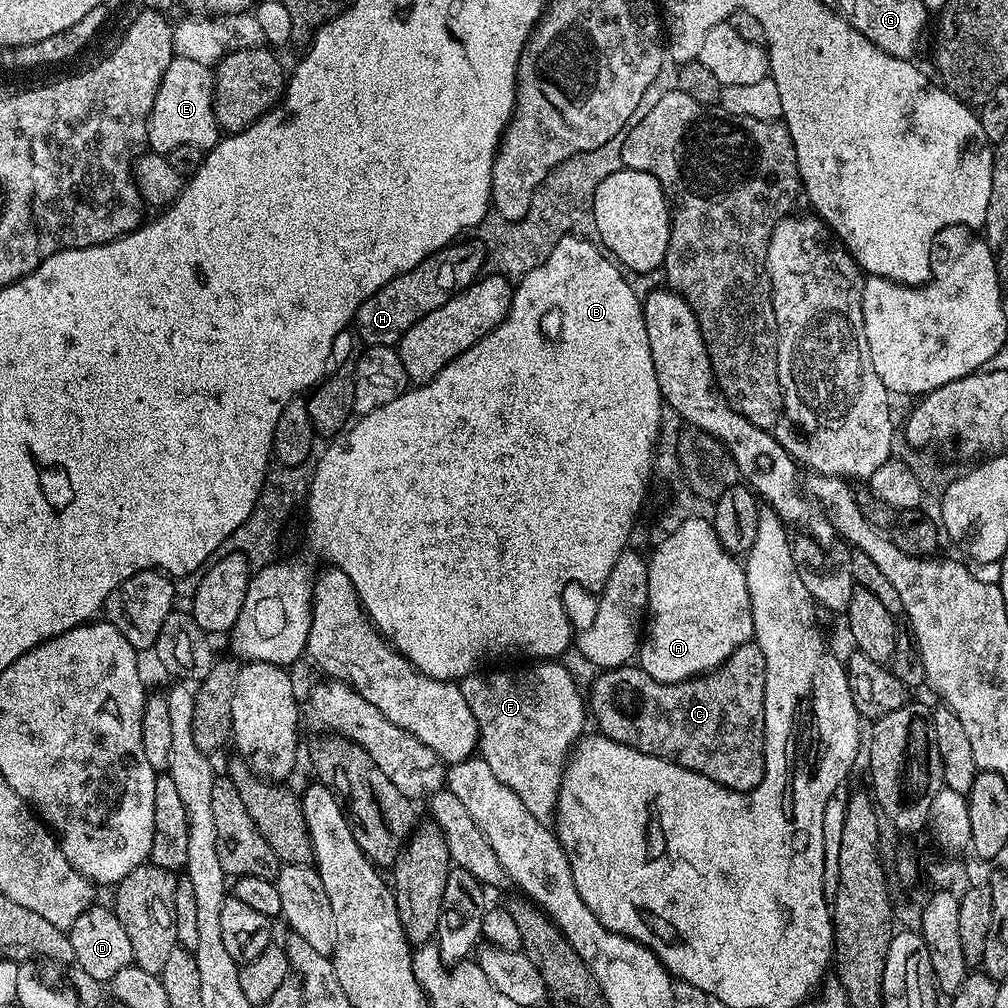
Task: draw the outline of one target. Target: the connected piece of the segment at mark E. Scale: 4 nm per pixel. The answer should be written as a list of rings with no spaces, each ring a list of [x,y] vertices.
[[[173,55],[152,103],[152,113],[148,115],[148,148],[156,154],[167,154],[174,146],[183,144],[205,150],[213,148],[222,139],[212,104],[215,93],[214,72],[209,65]]]

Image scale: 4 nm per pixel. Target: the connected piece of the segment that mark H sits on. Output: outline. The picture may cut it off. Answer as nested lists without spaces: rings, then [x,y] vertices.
[[[453,242],[448,247],[430,254],[422,262],[418,262],[418,266],[414,266],[414,270],[399,272],[393,280],[386,282],[386,286],[382,286],[382,290],[370,294],[370,298],[366,298],[366,302],[362,302],[362,306],[358,306],[354,329],[356,328],[357,334],[365,340],[363,342],[365,345],[399,345],[400,339],[404,337],[406,330],[410,330],[410,326],[414,326],[414,322],[426,318],[426,314],[430,314],[434,310],[438,310],[438,306],[446,306],[446,302],[450,302],[451,291],[455,288],[468,288],[471,284],[476,283],[484,271],[485,247],[480,242],[475,242],[476,244],[460,243],[464,242]]]

